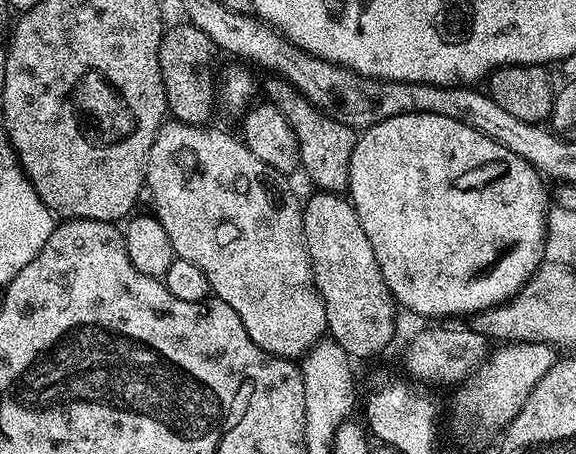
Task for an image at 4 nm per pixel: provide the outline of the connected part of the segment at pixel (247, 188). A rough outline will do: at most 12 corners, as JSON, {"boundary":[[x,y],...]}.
{"boundary":[[165,120],[151,208],[250,339],[328,333],[301,202],[239,136]]}

